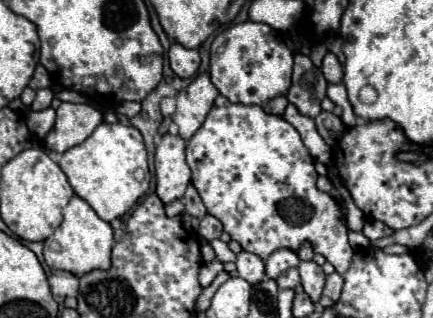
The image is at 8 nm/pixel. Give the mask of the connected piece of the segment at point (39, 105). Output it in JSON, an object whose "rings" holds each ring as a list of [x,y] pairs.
{"rings":[[[42,88],[42,90],[36,90],[36,98],[34,98],[34,102],[32,102],[32,110],[44,110],[44,108],[48,108],[50,106],[50,102],[52,102],[52,98],[54,98],[54,92],[50,90],[50,88]]]}

